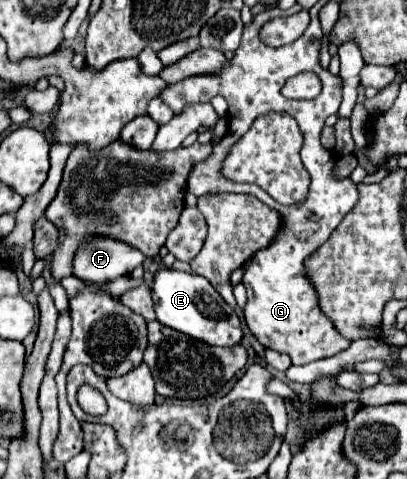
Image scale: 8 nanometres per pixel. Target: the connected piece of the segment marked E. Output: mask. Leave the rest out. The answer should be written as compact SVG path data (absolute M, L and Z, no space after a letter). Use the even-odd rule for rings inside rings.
M163 269L155 275L151 289L157 319L163 325L215 347L235 347L235 343L241 343L243 329L237 313L221 299L221 295L213 289L213 285L207 279L195 273Z

